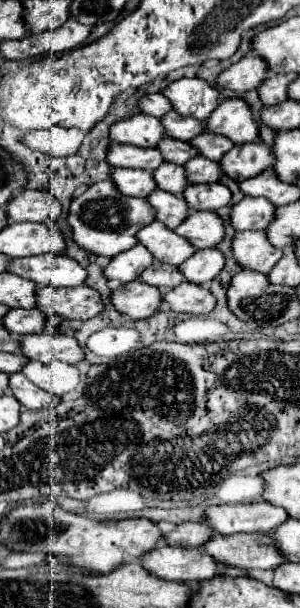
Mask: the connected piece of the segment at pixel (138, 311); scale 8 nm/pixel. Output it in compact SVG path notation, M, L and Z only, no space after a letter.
M144 281L124 283L112 293L112 303L130 319L146 319L158 313L162 305L162 291Z

